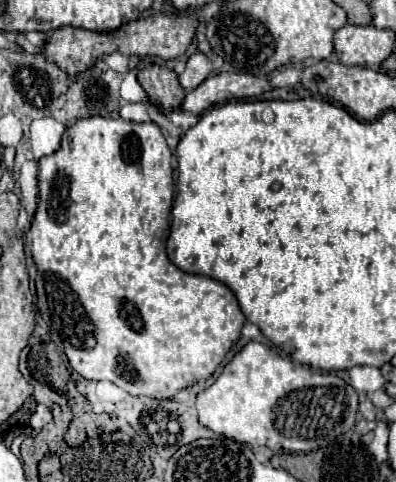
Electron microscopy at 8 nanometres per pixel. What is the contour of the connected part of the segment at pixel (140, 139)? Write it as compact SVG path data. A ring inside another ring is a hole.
M91 116L81 118L73 126L67 128L61 148L45 156L37 162L39 166L39 206L31 224L31 230L27 234L27 242L31 248L31 256L37 264L37 308L41 318L51 326L57 328L61 334L65 354L69 358L71 368L81 374L87 380L109 380L117 386L121 386L131 396L149 396L149 398L175 398L179 390L193 386L195 382L209 378L223 362L227 352L237 344L241 336L241 328L245 326L245 316L239 310L235 294L223 286L223 282L199 276L199 274L187 274L179 270L165 254L165 242L169 238L169 216L173 206L173 166L171 166L171 150L165 142L163 132L153 122L127 122L123 118L111 118L111 116Z

